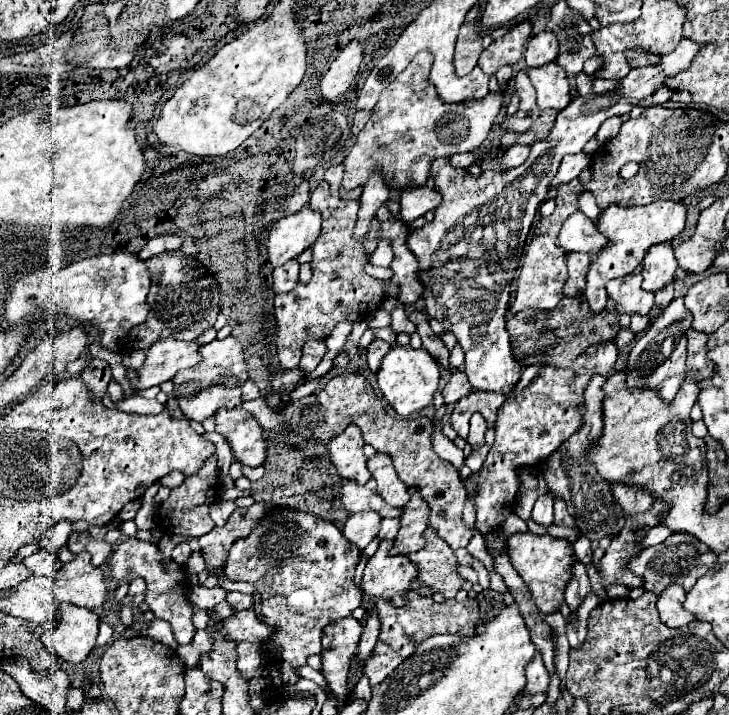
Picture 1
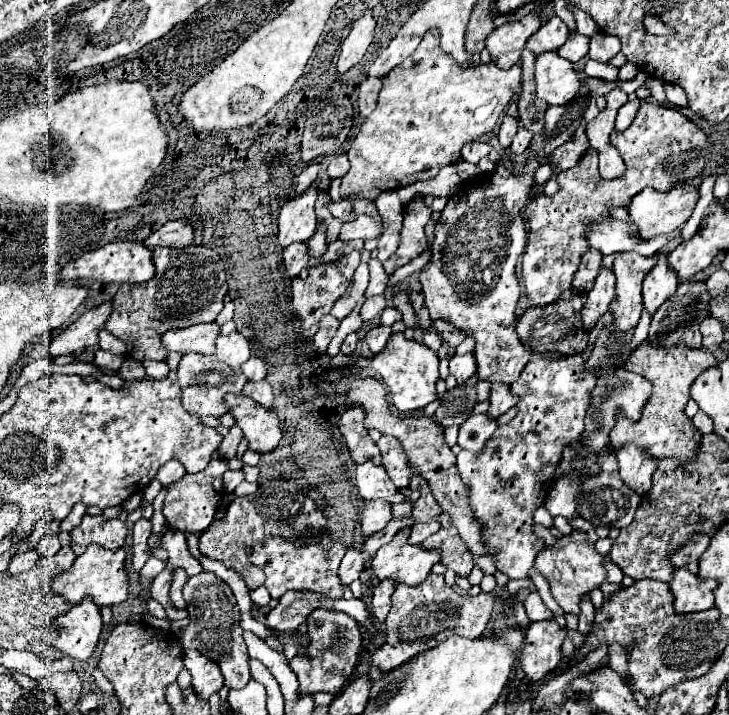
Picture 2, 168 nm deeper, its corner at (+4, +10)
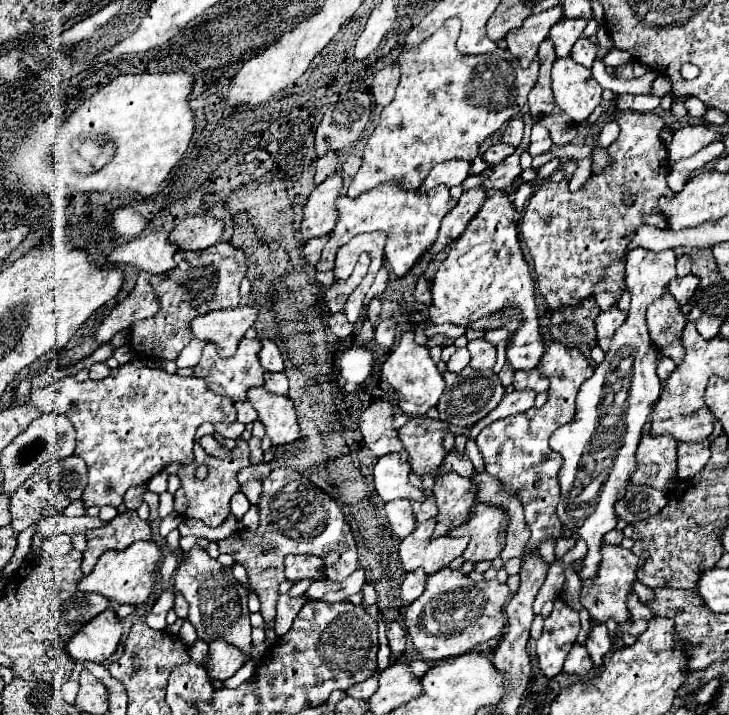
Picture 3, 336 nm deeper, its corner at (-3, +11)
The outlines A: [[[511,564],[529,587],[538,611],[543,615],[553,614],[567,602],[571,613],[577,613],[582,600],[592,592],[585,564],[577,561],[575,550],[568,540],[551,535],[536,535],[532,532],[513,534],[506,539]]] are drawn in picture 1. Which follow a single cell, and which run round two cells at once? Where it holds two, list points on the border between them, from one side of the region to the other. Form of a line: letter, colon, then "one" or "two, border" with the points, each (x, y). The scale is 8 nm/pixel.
A: two, border (576, 561), (570, 569), (570, 578), (565, 585), (564, 601)

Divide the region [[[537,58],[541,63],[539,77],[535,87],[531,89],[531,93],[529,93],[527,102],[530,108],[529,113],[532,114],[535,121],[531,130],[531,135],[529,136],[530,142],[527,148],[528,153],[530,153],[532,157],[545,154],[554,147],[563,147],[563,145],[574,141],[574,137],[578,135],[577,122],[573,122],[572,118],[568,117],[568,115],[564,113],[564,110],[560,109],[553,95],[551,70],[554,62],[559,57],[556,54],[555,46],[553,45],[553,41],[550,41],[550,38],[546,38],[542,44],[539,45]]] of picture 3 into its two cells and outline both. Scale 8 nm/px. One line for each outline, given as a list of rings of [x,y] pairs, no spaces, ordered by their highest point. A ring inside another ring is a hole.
[[[546,38],[539,45],[537,58],[541,65],[538,81],[529,93],[527,102],[530,108],[529,113],[532,114],[535,123],[548,129],[553,146],[555,148],[563,147],[563,145],[574,141],[574,137],[578,135],[578,125],[564,113],[564,110],[560,109],[553,95],[551,70],[559,57],[550,38]]]
[[[539,123],[533,125],[529,139],[530,142],[527,151],[532,157],[545,154],[554,148],[548,129],[544,128],[544,126]]]

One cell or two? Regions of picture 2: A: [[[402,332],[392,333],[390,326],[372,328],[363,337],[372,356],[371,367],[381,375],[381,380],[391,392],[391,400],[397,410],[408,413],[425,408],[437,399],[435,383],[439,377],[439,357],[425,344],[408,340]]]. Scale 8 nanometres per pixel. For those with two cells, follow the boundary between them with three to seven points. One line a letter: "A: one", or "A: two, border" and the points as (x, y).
A: two, border (392, 333), (388, 337), (384, 348), (374, 355)

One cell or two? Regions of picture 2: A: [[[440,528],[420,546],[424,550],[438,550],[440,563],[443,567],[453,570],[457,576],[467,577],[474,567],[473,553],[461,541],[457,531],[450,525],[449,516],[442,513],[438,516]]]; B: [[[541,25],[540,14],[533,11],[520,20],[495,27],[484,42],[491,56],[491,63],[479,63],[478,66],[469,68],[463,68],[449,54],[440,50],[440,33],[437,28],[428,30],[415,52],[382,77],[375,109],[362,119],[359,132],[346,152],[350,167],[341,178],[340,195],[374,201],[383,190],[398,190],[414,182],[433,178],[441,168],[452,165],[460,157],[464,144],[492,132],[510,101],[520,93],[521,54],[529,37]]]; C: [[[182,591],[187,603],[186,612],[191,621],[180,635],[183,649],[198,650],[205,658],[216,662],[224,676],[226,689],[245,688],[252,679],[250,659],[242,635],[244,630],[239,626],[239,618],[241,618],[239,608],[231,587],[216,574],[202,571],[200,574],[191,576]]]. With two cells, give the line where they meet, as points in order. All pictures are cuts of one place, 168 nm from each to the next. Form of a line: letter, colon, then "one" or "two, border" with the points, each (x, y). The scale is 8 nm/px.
A: one
B: two, border (492, 61), (504, 68), (517, 62), (519, 63)
C: one

